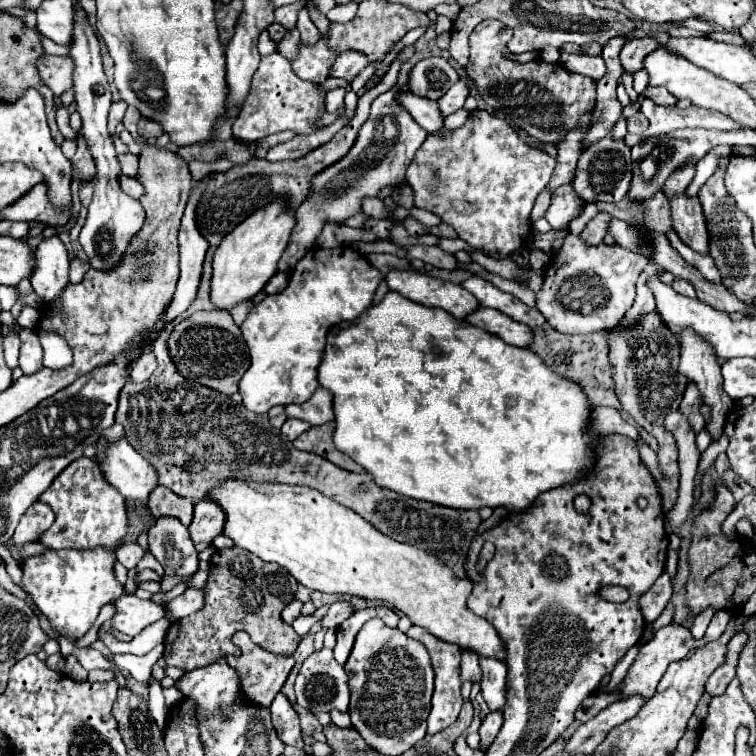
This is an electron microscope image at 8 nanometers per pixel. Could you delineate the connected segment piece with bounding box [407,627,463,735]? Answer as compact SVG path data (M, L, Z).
M411 627L407 631L407 635L411 639L421 641L427 647L427 651L431 655L431 665L435 669L433 707L431 707L431 713L429 713L429 719L427 719L427 733L433 735L433 733L439 733L441 729L447 729L449 725L453 725L457 721L459 711L461 711L461 705L463 705L463 697L461 697L461 677L459 677L459 657L461 657L461 649L457 649L457 645L449 645L447 641L435 639L427 629L421 629L421 627Z

